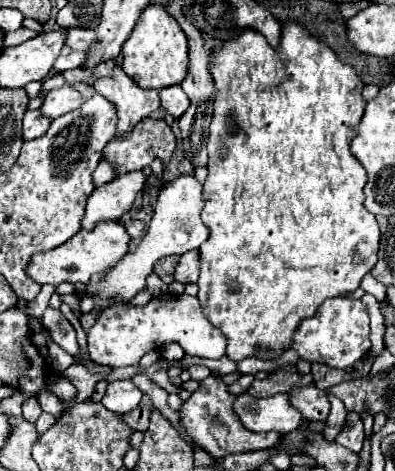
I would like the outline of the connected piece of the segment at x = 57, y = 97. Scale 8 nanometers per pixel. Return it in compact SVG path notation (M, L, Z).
M65 83L63 87L59 87L59 89L51 89L51 91L47 93L41 111L43 111L45 117L49 117L49 119L57 119L59 115L69 113L71 109L81 107L83 103L85 103L85 99L81 97L81 93L79 93L75 87L71 87L71 85Z

